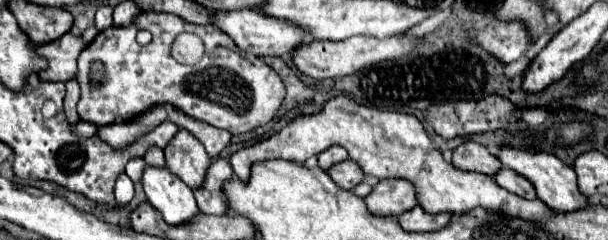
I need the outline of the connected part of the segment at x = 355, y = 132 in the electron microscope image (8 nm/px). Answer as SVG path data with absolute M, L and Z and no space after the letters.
M342 95L330 99L326 103L326 109L322 109L320 113L300 115L288 127L284 127L278 135L258 145L236 151L230 157L230 165L238 179L248 181L250 167L254 163L270 161L270 159L286 159L286 161L304 163L312 155L318 155L332 145L344 147L348 151L348 157L362 167L364 175L376 177L380 181L382 179L412 181L418 193L418 205L424 207L428 213L450 211L454 215L460 215L474 207L484 207L484 209L508 213L510 217L522 217L530 221L540 221L544 213L550 213L548 207L544 207L540 199L534 199L534 201L520 199L518 195L512 195L504 191L500 185L496 185L492 177L460 171L454 165L446 163L442 153L432 147L426 135L426 129L414 115L396 113L396 111L380 111L374 107L358 105L352 99L342 97Z

